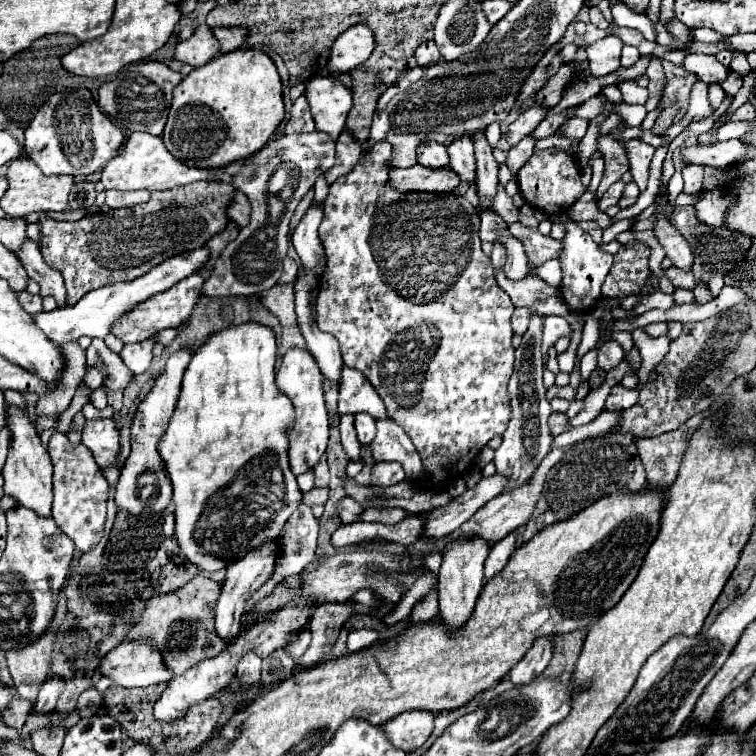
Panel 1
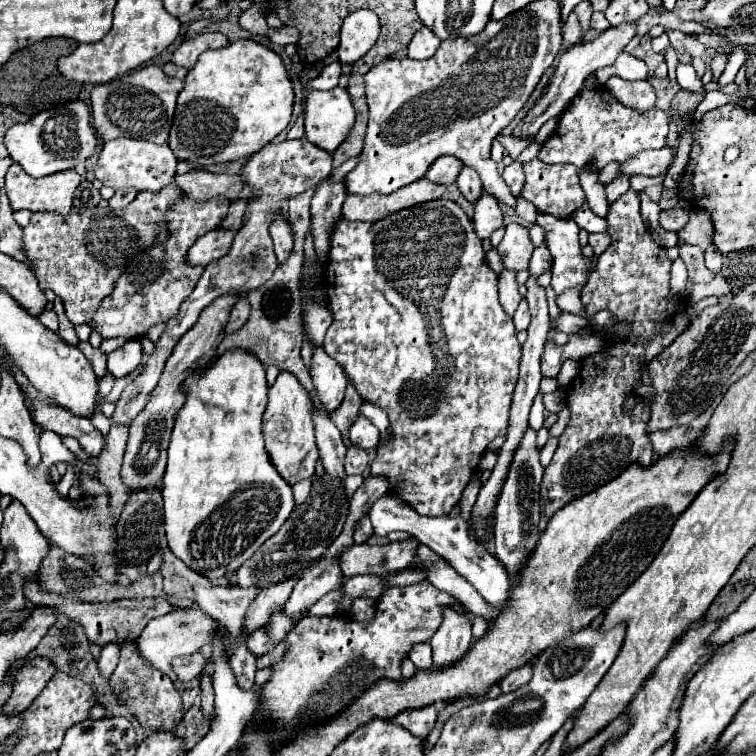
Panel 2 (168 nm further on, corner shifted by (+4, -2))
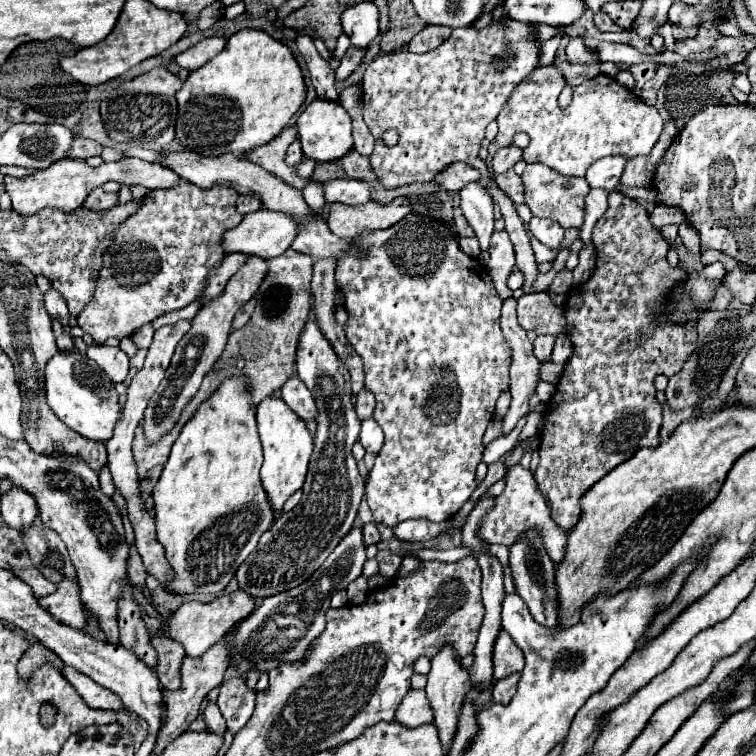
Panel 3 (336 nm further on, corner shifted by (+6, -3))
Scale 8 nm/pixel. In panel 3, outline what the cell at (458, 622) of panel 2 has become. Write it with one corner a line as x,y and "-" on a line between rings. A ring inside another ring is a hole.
438,651
438,655
432,657
432,669
428,673
428,685
426,685
426,693
434,711
434,723
440,731
440,741
444,745
444,749
450,749
454,733
458,729
458,711
462,707
464,697
470,691
470,679
468,679
468,671
460,665
458,659
452,659
450,651

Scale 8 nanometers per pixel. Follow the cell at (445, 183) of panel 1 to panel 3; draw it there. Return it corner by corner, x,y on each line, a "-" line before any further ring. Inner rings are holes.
394,199
390,205
368,201
360,207
334,203
334,211
330,211
330,231
342,239
356,239
366,231
392,227
410,213
408,207
410,203
406,199

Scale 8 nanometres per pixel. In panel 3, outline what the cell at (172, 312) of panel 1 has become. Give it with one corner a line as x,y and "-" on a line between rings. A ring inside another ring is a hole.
184,179
170,189
148,191
144,203
140,203
140,209
114,231
112,243
104,251
104,263
100,267
96,291
90,303
78,315
78,327
84,329
84,333
88,333
96,345
102,345
108,337
130,337
156,317
174,309
182,309
198,299
206,287
210,269
218,267
226,255
222,251
222,235
242,221
242,215
236,211
236,199
238,191
232,187
216,185
210,189
200,189

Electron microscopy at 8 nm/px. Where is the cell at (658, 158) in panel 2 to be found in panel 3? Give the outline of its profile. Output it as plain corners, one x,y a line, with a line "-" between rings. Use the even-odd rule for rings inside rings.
608,157
608,159
598,159
596,163
592,163
584,175
584,179
588,181
590,187
600,187
606,191
614,191
614,187
620,181
620,173
624,169
624,163
628,159
620,159
620,157

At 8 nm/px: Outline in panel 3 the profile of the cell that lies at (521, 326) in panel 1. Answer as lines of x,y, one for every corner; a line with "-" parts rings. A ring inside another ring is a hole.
528,293
518,299
518,323
536,335
560,335
564,311
552,303
548,293

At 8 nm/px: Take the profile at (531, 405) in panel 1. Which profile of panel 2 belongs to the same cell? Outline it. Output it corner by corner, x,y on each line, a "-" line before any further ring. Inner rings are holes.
526,428
518,448
514,450
508,476
502,484
502,490
496,500
496,532
494,532
494,548
496,558
506,566
510,578
518,574
522,562
530,554
530,550
538,542
538,522
540,522
540,482
542,482
544,468
540,466
540,448
536,444
536,430

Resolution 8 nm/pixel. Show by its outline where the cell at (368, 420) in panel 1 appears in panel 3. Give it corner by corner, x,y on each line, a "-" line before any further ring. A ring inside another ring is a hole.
370,417
362,421
362,431
360,431
360,443
366,451
378,453
384,443
384,431
378,427
378,423

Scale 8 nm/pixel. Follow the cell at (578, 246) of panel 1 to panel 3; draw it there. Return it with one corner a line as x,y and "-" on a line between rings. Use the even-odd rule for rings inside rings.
532,217
530,223
528,223
528,229
540,243
544,243
548,247
558,247
564,239
564,229
552,219

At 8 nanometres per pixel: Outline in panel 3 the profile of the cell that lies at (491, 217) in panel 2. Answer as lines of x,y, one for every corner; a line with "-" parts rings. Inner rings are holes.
472,237
472,239
460,239
460,249
466,253
466,255
470,255
470,257
474,257
474,259
478,259
480,257
480,245
476,243
476,239

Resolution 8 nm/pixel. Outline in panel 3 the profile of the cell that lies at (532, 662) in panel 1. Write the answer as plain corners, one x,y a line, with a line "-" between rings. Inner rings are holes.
512,673
512,675
496,681
494,687
492,687
492,701
508,705
510,699
512,699
512,695
516,693
516,683
518,681
520,681
520,673

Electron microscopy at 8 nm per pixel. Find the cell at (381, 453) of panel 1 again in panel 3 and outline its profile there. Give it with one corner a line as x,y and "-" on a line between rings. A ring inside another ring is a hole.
362,389
356,395
356,413
360,419
368,419
372,417
372,411
374,411
374,395
368,389

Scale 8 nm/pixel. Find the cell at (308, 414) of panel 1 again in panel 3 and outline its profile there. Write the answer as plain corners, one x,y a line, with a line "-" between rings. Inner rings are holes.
268,397
264,399
264,403
260,403
260,407
256,409
256,419
258,419
258,435
264,451
264,465
260,473
262,485
274,515
280,515
286,499
304,485
308,461
312,455
312,435
306,429
306,423
292,409
288,409
282,399
276,397

